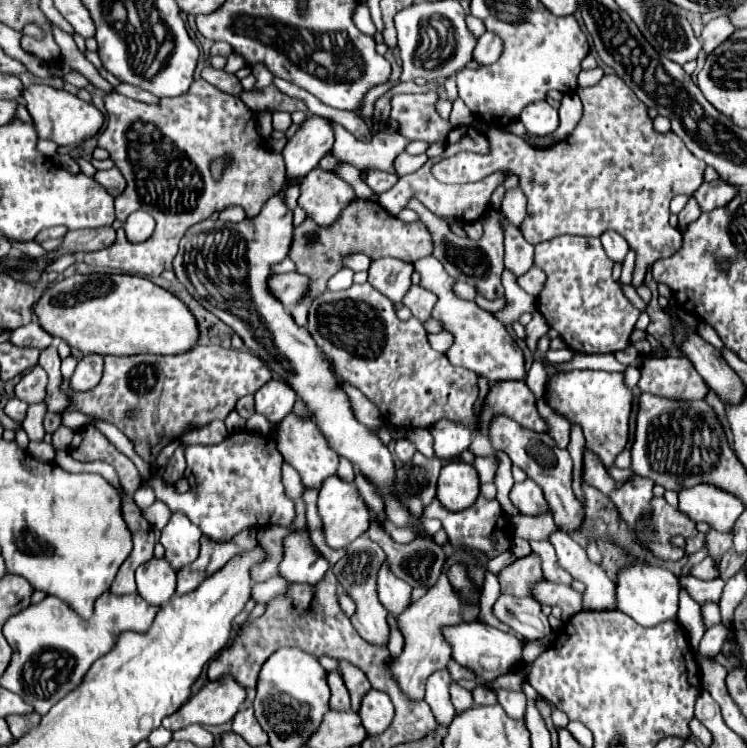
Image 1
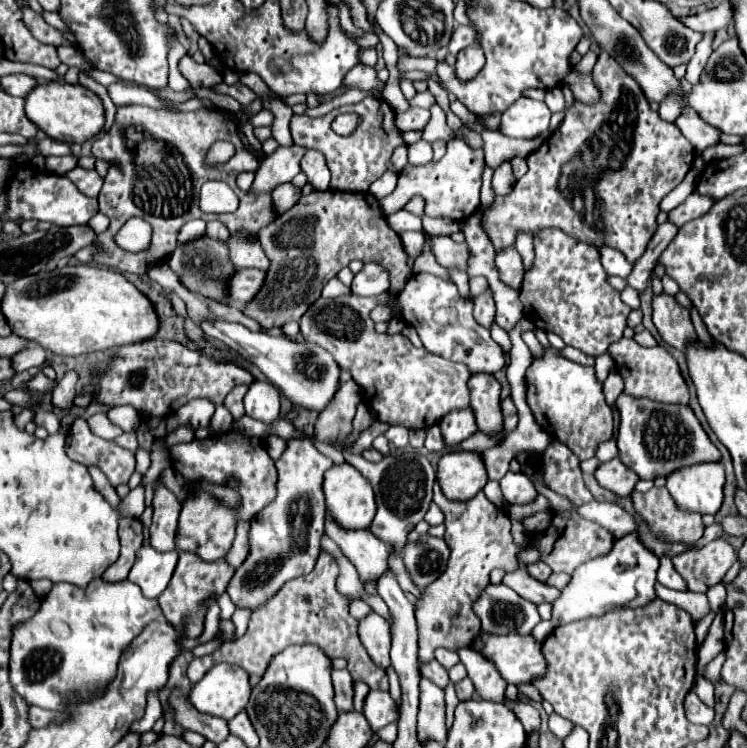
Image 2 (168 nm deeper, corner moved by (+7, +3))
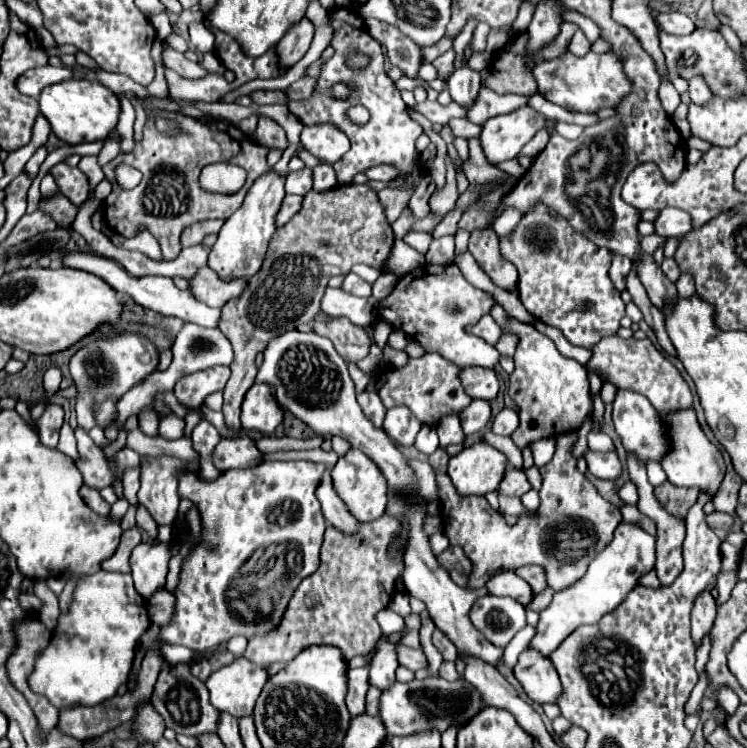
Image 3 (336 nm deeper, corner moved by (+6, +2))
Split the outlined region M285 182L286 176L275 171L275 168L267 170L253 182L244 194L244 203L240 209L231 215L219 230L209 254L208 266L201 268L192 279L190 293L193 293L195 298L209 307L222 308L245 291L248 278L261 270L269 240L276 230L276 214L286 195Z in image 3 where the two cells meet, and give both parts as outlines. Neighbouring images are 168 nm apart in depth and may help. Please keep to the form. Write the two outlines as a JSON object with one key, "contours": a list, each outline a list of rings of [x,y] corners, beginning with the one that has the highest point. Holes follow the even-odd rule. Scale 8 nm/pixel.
{"contours":[[[[275,168],[267,170],[244,194],[240,209],[224,222],[208,259],[208,266],[222,279],[250,278],[261,270],[269,240],[276,230],[276,214],[286,195],[285,182],[286,176],[281,172],[275,171]]],[[[210,266],[201,268],[192,279],[190,293],[205,305],[222,308],[231,299],[236,299],[248,287],[248,278],[225,280]]]]}

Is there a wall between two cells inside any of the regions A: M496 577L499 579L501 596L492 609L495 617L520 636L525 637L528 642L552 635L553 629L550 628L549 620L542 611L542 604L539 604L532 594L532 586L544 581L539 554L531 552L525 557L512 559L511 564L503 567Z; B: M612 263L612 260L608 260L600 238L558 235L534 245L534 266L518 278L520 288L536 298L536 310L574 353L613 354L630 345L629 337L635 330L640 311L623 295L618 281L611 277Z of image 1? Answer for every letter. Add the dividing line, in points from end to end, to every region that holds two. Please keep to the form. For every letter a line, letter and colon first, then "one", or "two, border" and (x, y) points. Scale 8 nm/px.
A: two, border (501, 594), (508, 593), (515, 596), (531, 596), (533, 598)
B: two, border (534, 266), (537, 265), (546, 276), (543, 287), (538, 292), (537, 297)

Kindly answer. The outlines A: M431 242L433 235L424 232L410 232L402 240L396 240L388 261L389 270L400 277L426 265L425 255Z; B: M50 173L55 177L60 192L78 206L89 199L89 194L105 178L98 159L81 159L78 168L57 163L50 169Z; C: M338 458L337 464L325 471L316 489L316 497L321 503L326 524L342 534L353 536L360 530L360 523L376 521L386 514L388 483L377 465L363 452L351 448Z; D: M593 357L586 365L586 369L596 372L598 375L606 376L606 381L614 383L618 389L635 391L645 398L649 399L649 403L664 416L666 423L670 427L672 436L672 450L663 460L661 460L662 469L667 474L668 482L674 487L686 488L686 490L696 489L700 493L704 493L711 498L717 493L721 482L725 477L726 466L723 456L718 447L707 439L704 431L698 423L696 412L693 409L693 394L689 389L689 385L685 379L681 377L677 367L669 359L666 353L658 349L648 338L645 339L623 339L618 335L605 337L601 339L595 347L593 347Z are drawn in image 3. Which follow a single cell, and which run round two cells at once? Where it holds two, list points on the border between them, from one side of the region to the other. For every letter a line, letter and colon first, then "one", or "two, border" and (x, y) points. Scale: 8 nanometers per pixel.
A: two, border (402, 240), (413, 247), (424, 256)
B: two, border (77, 168), (88, 179), (91, 191)
C: two, border (329, 469), (332, 488), (348, 510), (360, 522)
D: two, border (692, 408), (681, 409), (664, 416)

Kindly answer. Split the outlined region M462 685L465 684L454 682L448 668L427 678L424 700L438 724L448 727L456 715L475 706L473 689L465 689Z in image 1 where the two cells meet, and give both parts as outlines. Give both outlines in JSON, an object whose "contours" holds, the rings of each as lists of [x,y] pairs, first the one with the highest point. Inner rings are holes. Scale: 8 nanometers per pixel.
{"contours":[[[[440,669],[427,678],[424,700],[429,705],[432,716],[435,716],[438,724],[448,727],[453,718],[458,715],[451,702],[450,687],[454,683],[454,677],[446,669]]],[[[454,682],[451,684],[450,693],[451,693],[451,702],[457,713],[464,713],[467,709],[475,706],[473,689],[465,689],[461,687],[465,685],[463,683]]]]}

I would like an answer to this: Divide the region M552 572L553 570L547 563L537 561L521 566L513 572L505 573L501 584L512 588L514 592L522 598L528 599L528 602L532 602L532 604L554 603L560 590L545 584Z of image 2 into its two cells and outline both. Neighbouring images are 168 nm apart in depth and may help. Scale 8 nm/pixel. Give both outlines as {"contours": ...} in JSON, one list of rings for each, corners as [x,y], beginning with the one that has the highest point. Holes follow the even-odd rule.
{"contours":[[[[537,561],[528,565],[525,565],[526,570],[529,571],[530,575],[532,577],[536,577],[537,580],[540,580],[540,582],[546,582],[546,579],[550,577],[550,573],[553,572],[553,570],[550,569],[550,566],[548,566],[547,563],[542,561]]],[[[525,566],[513,570],[513,572],[505,573],[502,583],[518,593],[522,598],[528,599],[528,602],[539,605],[543,602],[554,603],[560,590],[540,582],[536,577],[532,577]]]]}

